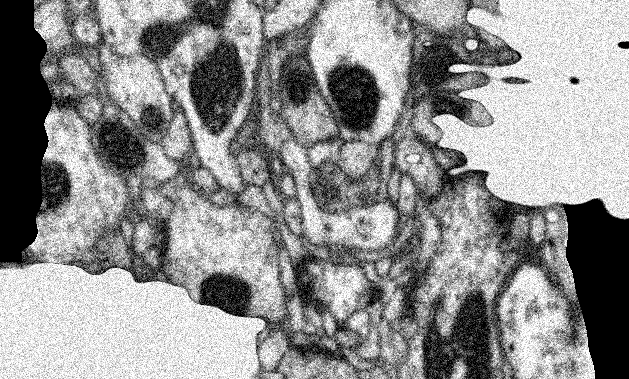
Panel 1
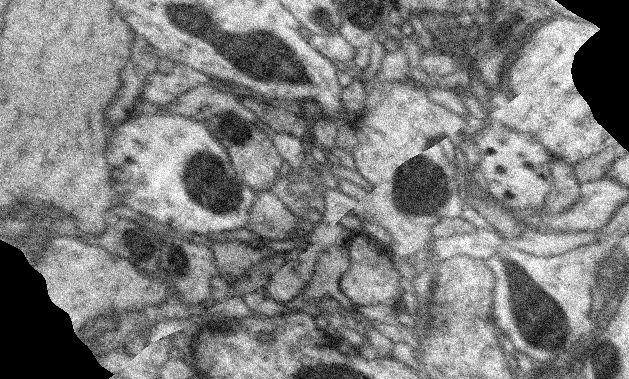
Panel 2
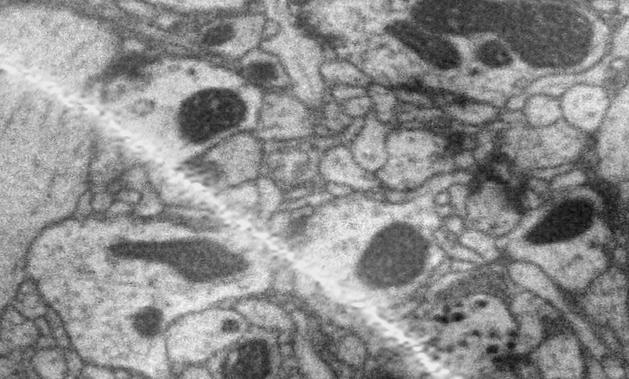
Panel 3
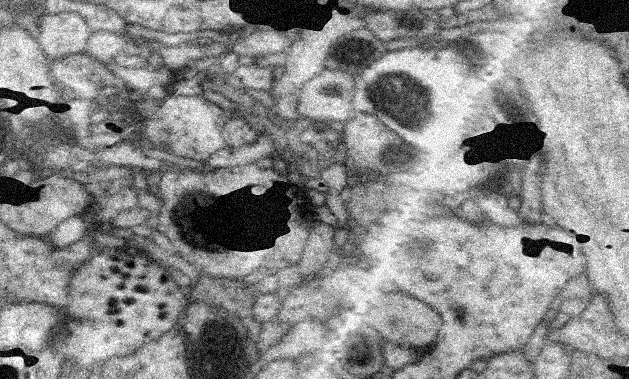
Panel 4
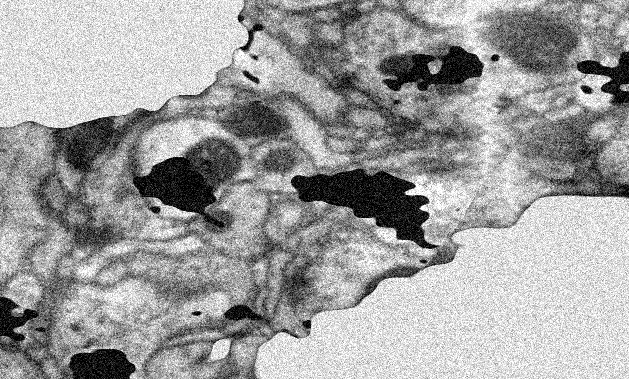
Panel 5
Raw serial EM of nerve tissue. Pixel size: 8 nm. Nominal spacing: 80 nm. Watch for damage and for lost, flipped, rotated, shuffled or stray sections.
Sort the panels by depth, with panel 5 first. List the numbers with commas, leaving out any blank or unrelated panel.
5, 4, 3, 2, 1

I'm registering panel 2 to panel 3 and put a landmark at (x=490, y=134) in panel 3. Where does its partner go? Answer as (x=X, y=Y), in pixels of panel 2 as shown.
(x=426, y=343)

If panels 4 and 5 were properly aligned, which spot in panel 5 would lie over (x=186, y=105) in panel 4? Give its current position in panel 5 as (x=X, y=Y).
(x=424, y=183)

